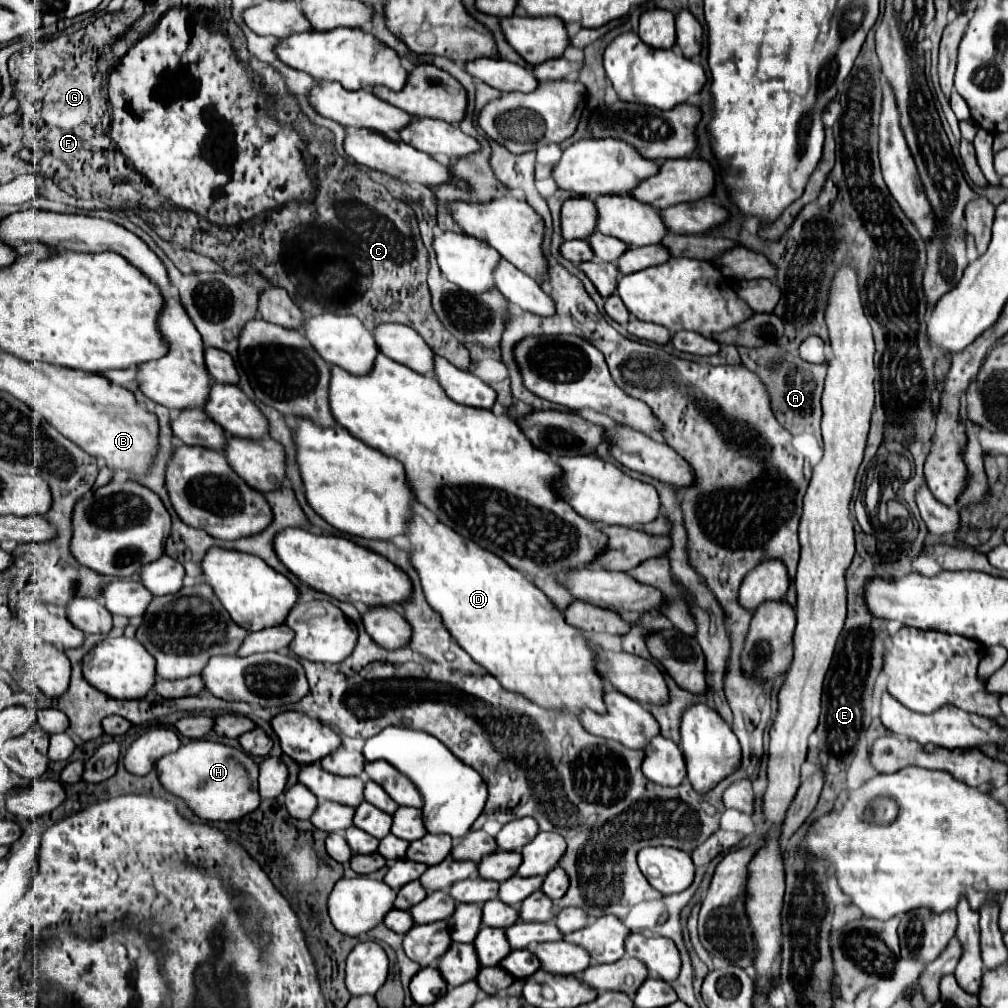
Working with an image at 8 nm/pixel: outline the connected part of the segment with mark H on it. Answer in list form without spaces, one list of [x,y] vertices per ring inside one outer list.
[[[191,741],[181,745],[175,753],[161,757],[155,769],[161,785],[171,795],[183,799],[187,807],[203,821],[237,821],[259,807],[259,765],[241,749],[211,741]]]

